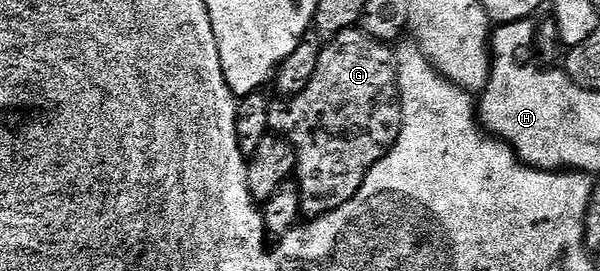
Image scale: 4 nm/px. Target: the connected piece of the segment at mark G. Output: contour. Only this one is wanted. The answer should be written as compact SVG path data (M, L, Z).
M360 27L345 29L336 34L336 36L329 38L322 46L320 63L316 63L316 72L312 75L312 79L308 79L308 87L304 87L304 91L300 91L294 97L277 100L270 101L268 123L273 132L288 138L298 148L296 180L299 187L299 197L302 200L301 212L310 219L322 217L326 213L331 213L336 207L348 203L348 199L352 199L356 195L356 191L360 191L368 171L396 143L396 139L402 130L402 100L398 94L398 58L395 50L387 42L372 39L372 35L368 35Z

